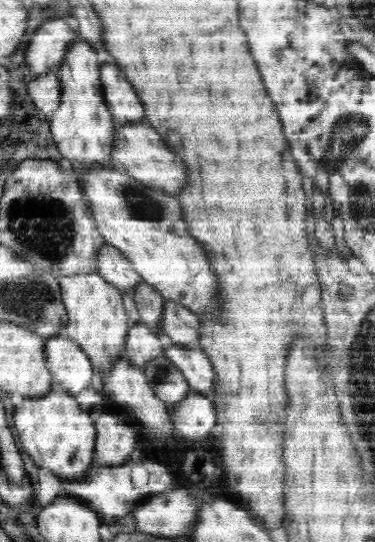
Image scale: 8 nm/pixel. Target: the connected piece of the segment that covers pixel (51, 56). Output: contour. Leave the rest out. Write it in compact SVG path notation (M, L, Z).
M52 19L34 31L28 49L26 65L36 76L57 73L66 50L77 38L76 33L62 19Z

